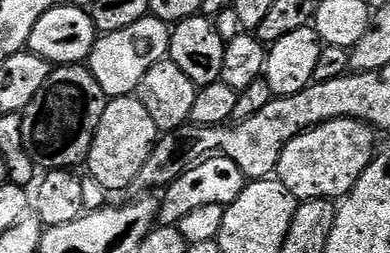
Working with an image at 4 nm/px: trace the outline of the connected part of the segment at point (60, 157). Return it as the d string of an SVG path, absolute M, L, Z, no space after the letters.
M83 64L53 68L38 95L34 95L23 113L19 114L22 143L33 166L40 171L75 170L76 164L87 158L105 104L102 87L98 87L91 71Z

